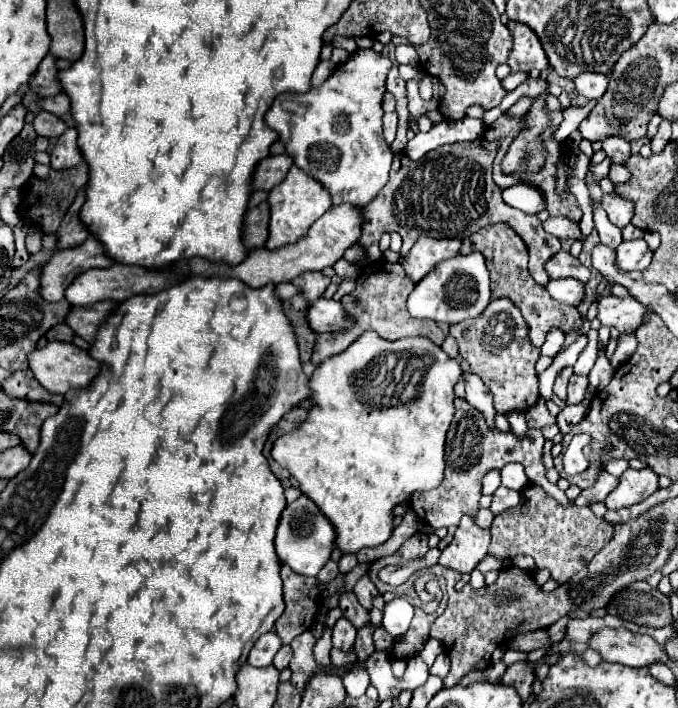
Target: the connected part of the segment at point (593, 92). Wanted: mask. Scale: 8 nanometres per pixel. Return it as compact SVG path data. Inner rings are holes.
M581 73L581 77L575 79L575 89L579 95L587 99L599 99L605 93L607 75L601 73Z

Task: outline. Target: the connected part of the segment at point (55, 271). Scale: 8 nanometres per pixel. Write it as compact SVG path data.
M89 237L85 245L55 253L41 267L39 297L43 301L57 303L63 299L65 289L79 273L93 267L109 267L109 265L113 265L113 261L105 255L105 249L99 245L99 241Z

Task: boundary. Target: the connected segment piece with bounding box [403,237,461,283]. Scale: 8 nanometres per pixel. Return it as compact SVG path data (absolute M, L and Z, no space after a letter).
M419 237L419 241L413 245L411 253L407 255L403 269L409 273L409 277L417 283L421 281L431 269L437 267L437 263L457 257L459 255L461 241L459 239L433 239L433 237Z

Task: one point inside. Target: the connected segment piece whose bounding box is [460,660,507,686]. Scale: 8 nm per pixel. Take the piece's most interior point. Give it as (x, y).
(493, 674)

